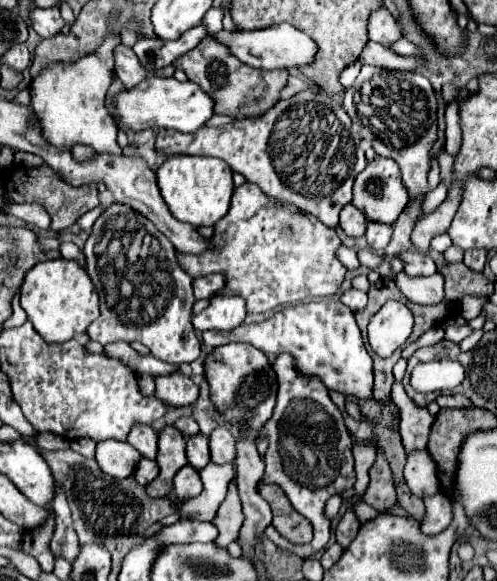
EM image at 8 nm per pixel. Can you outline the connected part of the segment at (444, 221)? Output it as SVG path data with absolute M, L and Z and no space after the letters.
M452 190L450 196L440 204L440 208L430 214L430 216L424 216L422 220L416 222L414 230L412 230L412 244L426 252L430 248L430 240L442 232L446 232L446 228L450 226L456 210L458 210L458 198L460 198L460 192L458 190Z

